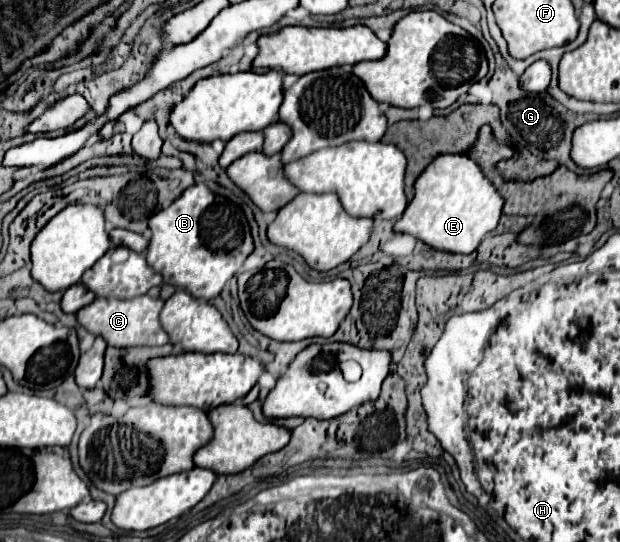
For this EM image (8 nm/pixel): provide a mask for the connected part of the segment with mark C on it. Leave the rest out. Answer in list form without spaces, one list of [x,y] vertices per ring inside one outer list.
[[[139,296],[131,300],[117,300],[117,298],[95,298],[89,306],[81,308],[75,316],[77,322],[91,332],[93,336],[101,336],[107,340],[107,346],[115,348],[129,348],[129,346],[163,346],[169,342],[169,336],[163,332],[159,324],[159,312],[163,308],[161,298]]]

